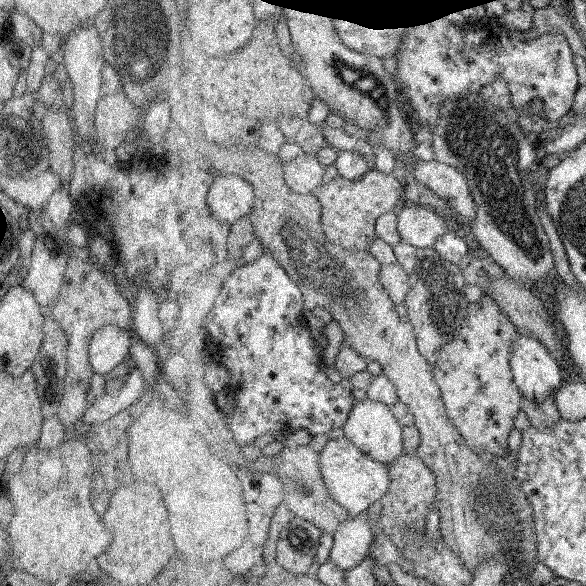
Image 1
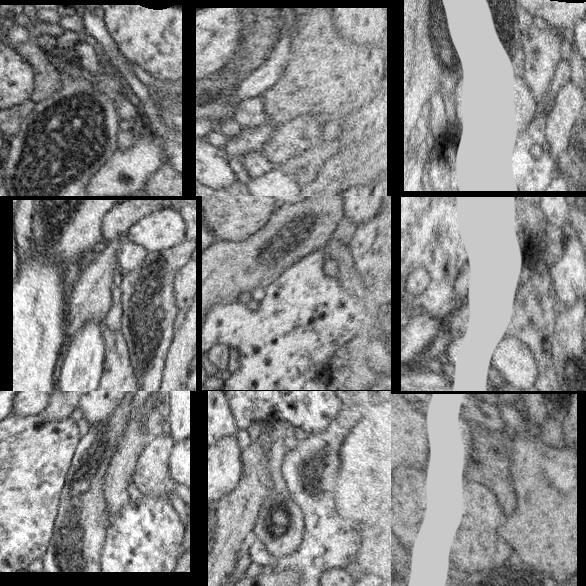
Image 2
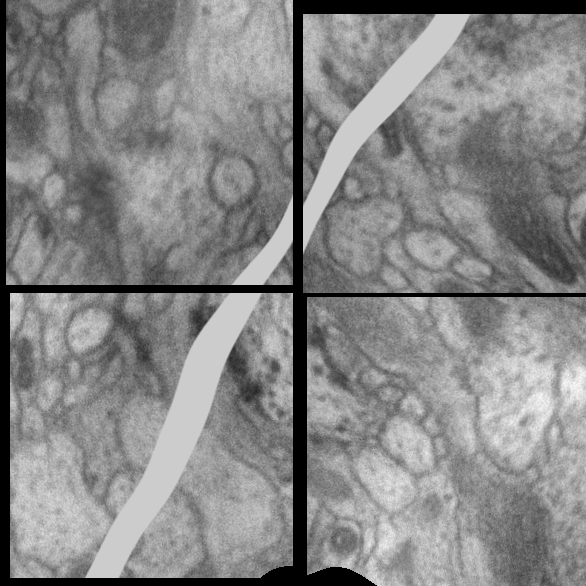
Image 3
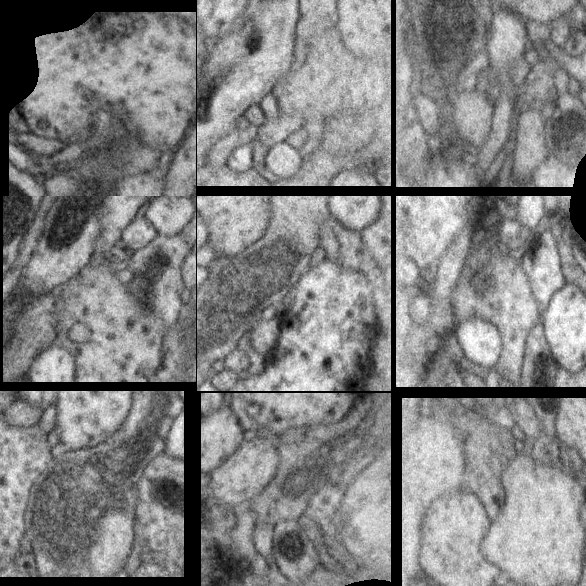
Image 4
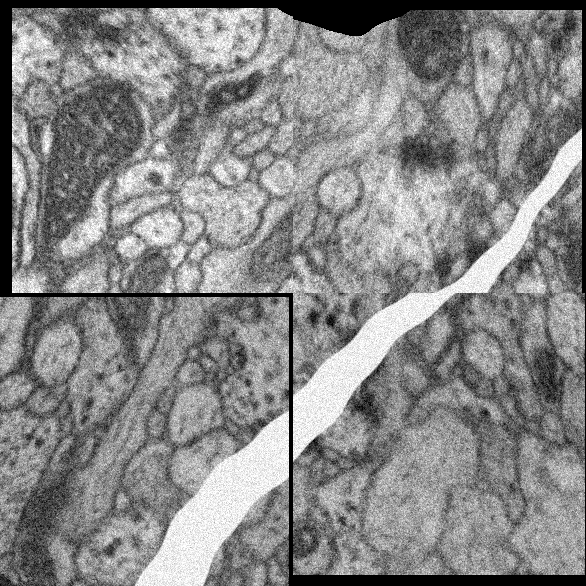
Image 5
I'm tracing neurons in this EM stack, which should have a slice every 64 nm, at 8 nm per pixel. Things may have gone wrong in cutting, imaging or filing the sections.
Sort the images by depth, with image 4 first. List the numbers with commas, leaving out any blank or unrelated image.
4, 3, 1, 5, 2

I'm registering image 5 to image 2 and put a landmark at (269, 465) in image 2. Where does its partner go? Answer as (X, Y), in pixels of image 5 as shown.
(302, 485)

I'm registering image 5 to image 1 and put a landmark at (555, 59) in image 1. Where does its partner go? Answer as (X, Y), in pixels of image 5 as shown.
(16, 36)

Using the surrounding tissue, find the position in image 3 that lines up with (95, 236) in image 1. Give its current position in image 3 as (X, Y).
(89, 215)

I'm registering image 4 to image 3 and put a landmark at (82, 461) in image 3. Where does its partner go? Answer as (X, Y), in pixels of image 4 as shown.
(504, 484)

